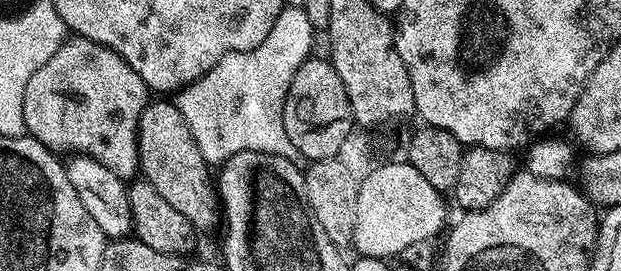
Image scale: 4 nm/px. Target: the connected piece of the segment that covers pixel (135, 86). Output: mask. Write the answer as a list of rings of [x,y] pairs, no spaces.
[[[73,36],[27,80],[21,120],[28,137],[37,138],[48,150],[74,150],[74,155],[93,158],[129,180],[139,170],[137,123],[150,98],[144,80],[116,52]]]

